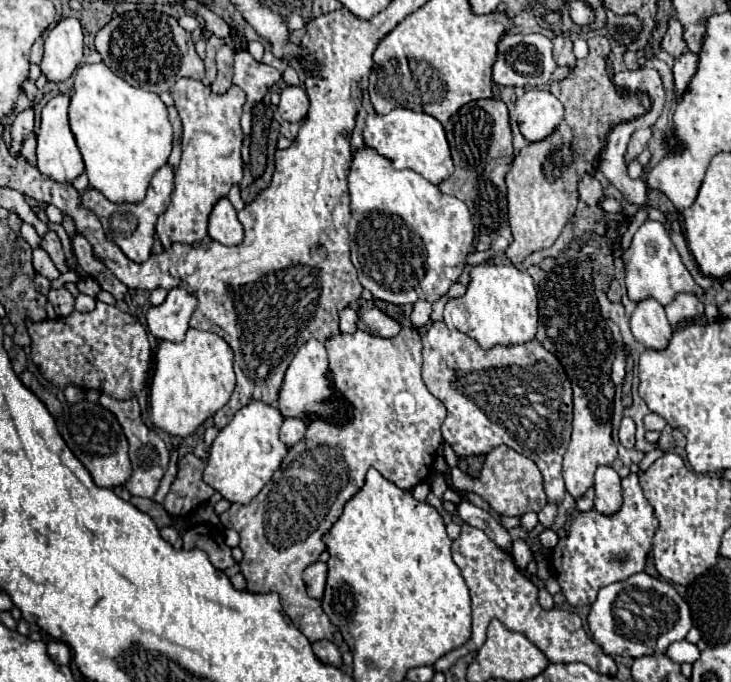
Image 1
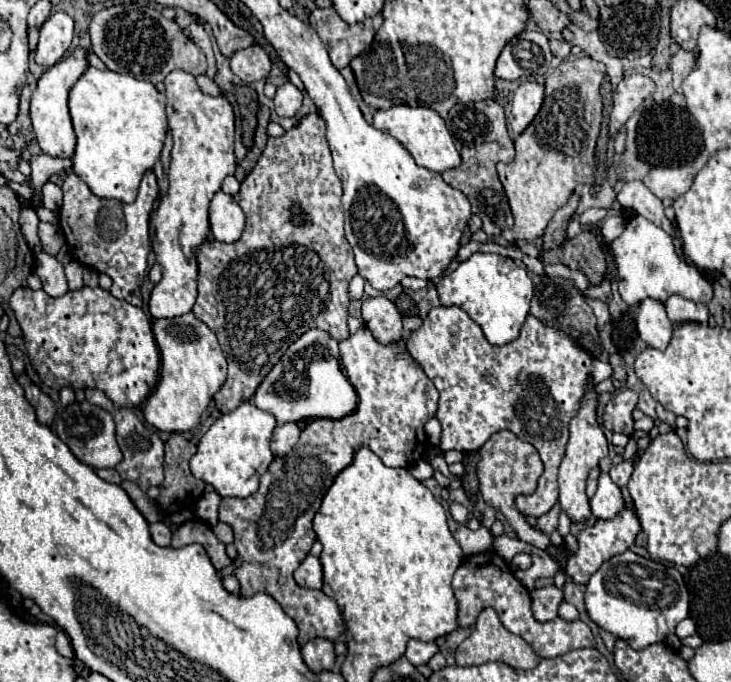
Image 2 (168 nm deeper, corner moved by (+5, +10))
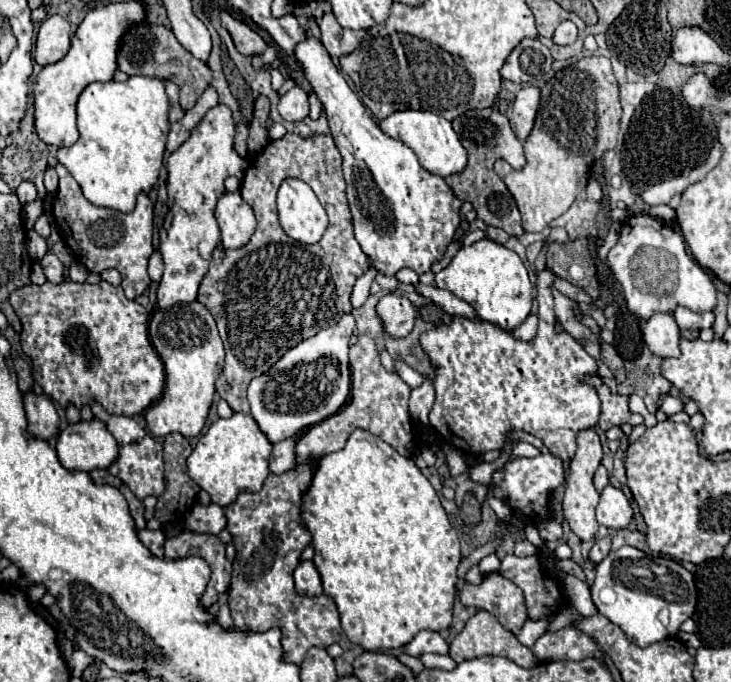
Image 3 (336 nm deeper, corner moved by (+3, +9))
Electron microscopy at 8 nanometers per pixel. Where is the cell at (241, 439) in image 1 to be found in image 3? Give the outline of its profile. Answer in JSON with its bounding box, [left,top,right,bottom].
[188,414,272,506]

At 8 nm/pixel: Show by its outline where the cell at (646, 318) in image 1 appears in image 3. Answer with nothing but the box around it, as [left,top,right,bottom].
[644,312,680,358]

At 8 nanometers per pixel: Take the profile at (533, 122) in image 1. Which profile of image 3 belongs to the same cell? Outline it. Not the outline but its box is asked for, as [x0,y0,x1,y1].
[510,86,540,140]

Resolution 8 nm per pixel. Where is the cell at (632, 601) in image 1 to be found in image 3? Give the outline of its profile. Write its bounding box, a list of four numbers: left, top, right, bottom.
[590,546,696,648]

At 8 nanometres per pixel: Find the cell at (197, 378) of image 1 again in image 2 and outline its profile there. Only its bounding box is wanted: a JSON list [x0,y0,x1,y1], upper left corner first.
[144,313,226,433]

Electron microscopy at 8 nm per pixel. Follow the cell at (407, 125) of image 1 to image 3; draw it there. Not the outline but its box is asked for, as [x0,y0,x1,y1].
[380,110,468,176]

